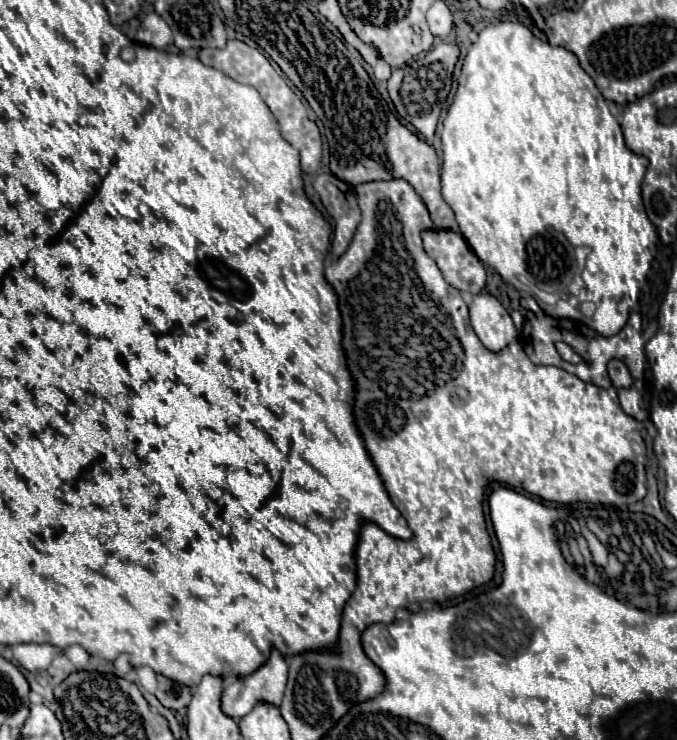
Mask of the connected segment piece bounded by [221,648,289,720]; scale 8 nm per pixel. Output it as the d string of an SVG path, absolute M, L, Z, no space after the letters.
M271 648L271 656L267 658L265 664L261 664L259 670L247 674L247 676L235 676L235 674L227 676L227 678L225 678L225 690L223 690L223 706L221 706L223 712L225 712L227 716L239 720L241 716L249 714L251 708L253 708L259 700L265 700L265 702L269 702L269 704L279 706L279 704L281 704L281 698L283 698L285 684L287 684L287 670L289 670L289 666L287 666L285 656L283 656L279 650Z

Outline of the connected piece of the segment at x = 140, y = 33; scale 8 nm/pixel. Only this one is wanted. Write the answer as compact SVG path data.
M155 12L145 16L145 20L141 22L141 28L135 34L135 42L145 44L145 46L153 46L157 50L167 48L171 44L171 40L173 40L171 28Z

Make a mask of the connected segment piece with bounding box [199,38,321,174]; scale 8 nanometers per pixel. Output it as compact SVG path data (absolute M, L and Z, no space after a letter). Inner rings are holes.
M229 38L225 48L201 48L199 50L199 60L207 66L213 66L217 70L221 70L223 74L227 74L229 78L241 82L241 84L251 84L261 98L265 100L265 104L269 106L269 110L273 112L273 116L277 118L279 126L281 126L281 134L283 138L299 150L301 154L301 170L305 174L315 174L315 170L319 168L321 162L321 134L315 122L311 122L307 118L307 108L303 106L303 102L297 98L297 94L287 86L287 82L273 70L273 66L269 64L269 60L253 46L247 46L241 40Z

